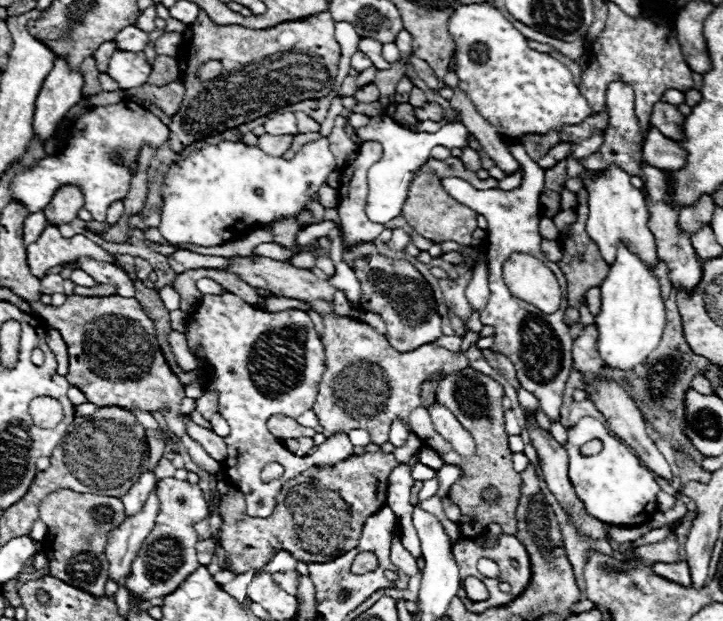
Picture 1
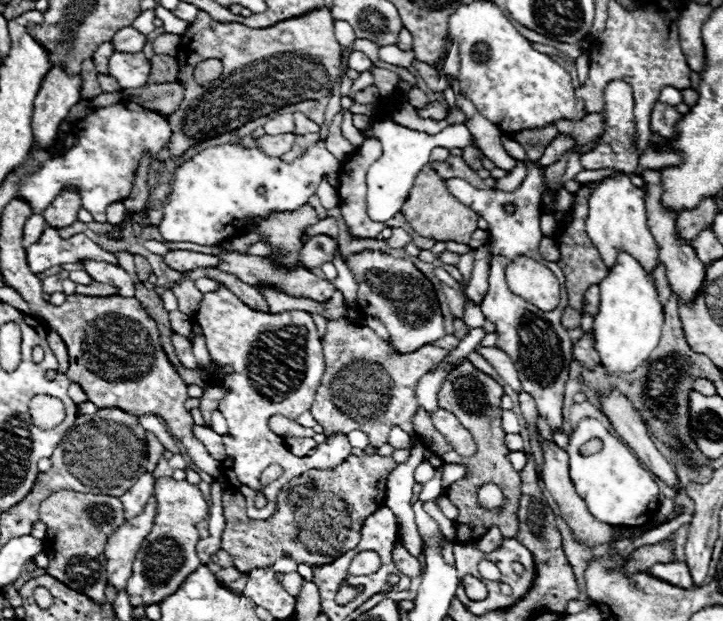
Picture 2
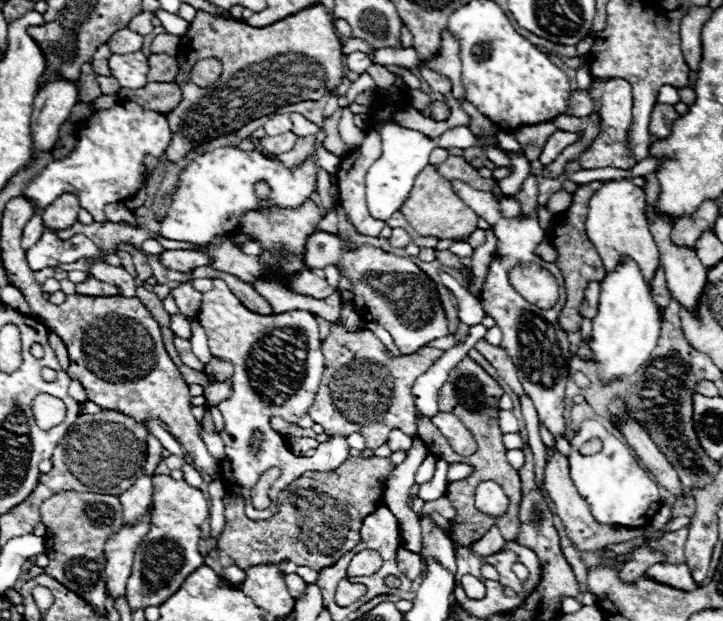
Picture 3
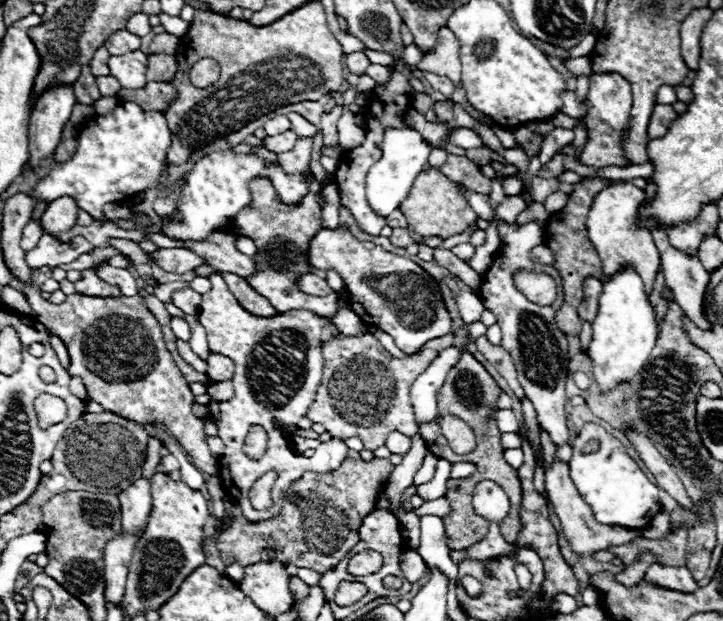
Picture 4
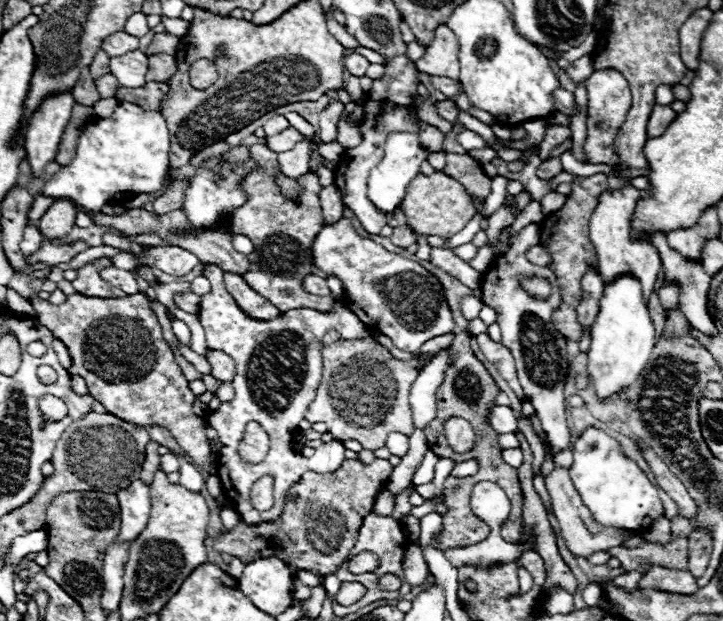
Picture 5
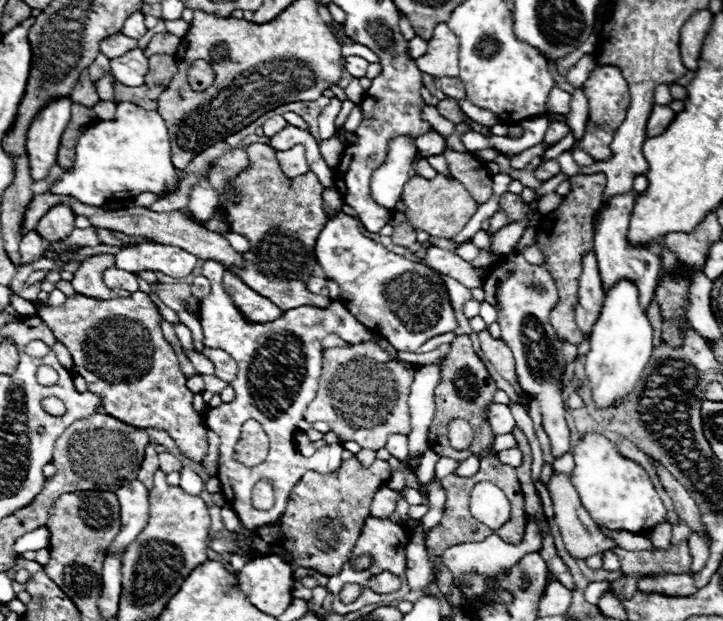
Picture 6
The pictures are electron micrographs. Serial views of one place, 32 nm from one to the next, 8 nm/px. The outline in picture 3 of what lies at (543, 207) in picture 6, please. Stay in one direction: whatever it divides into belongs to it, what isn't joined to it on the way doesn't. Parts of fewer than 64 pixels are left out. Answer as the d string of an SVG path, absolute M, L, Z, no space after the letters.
M560 190L560 192L556 192L556 194L550 196L546 208L548 208L552 214L558 214L558 212L564 212L564 210L570 206L570 202L572 202L572 194Z

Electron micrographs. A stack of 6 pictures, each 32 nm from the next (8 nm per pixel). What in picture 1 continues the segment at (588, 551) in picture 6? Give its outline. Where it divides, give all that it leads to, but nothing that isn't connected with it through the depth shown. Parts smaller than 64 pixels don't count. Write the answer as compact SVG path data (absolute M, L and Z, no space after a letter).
M526 416L526 430L528 430L530 440L532 440L532 444L534 444L536 452L538 452L538 456L540 456L540 464L542 464L542 472L544 472L544 482L548 484L548 488L550 488L550 492L556 496L556 500L562 504L562 508L572 516L572 522L580 528L582 534L586 534L586 536L590 536L590 538L594 538L594 540L606 538L604 524L598 522L598 520L594 520L590 514L586 514L582 502L576 498L574 488L570 486L570 480L568 480L568 454L566 454L564 446L562 446L558 440L554 440L554 436L552 436L550 432L542 430L542 428L536 424L536 418L534 418L534 416Z

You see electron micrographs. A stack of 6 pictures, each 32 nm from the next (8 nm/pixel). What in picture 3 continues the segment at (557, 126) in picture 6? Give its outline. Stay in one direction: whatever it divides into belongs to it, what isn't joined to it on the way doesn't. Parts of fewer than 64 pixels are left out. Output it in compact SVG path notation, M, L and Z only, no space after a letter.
M556 130L556 132L548 138L548 142L546 142L546 146L544 146L542 154L540 154L540 162L542 162L544 166L546 166L546 164L550 164L550 162L554 162L554 160L556 160L556 156L558 156L558 154L562 154L562 150L564 150L566 146L574 144L574 142L576 142L576 134Z

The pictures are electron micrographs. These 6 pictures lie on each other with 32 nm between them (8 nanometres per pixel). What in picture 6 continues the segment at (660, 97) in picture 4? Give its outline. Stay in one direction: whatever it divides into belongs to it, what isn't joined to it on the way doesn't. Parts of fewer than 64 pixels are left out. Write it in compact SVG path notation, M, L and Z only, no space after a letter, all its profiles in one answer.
M656 86L654 88L654 104L670 104L674 98L670 94L670 86Z

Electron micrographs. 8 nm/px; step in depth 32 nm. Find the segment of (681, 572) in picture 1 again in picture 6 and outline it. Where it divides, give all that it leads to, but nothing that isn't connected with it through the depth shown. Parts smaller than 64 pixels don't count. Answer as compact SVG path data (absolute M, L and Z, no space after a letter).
M654 574L638 580L640 592L658 592L668 596L692 596L698 588L692 574Z

